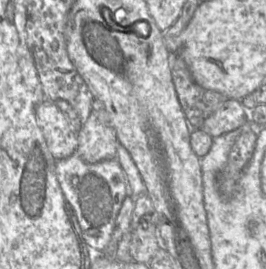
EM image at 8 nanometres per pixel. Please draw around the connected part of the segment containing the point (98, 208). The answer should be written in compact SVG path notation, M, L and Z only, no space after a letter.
M75 152L56 161L55 173L61 191L71 207L85 243L103 251L111 240L115 220L124 199L130 194L125 173L116 158L89 164Z

